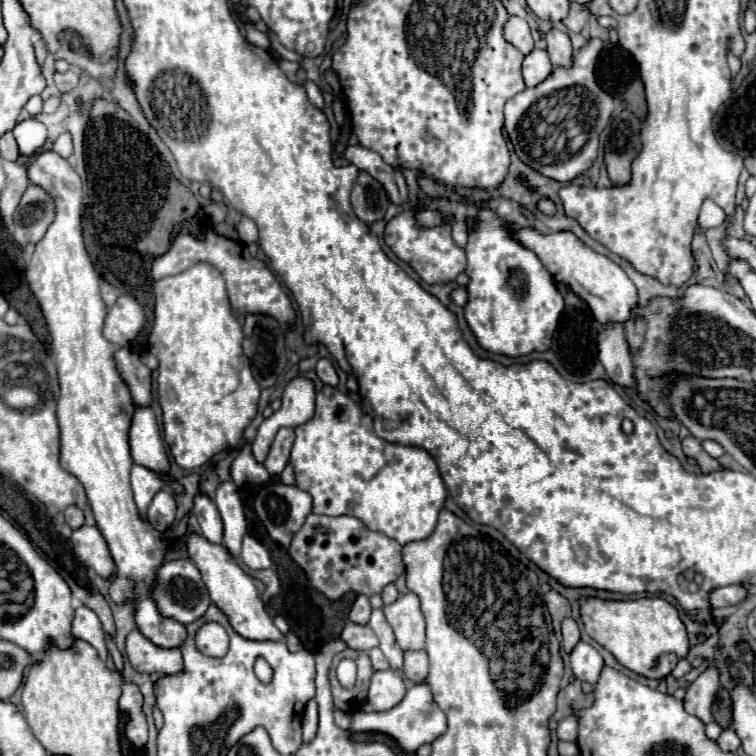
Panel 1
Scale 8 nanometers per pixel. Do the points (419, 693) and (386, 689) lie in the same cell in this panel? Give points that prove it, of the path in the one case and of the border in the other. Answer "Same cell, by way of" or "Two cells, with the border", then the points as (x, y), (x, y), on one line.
Two cells, with the border (361, 711), (368, 713), (391, 710), (402, 701), (408, 686)

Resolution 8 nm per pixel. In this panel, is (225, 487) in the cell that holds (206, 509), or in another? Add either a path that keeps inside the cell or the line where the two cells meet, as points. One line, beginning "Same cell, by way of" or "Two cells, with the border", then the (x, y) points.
Two cells, with the border (213, 499), (213, 501), (216, 503), (216, 506), (218, 507), (218, 512), (220, 512), (222, 522), (224, 523), (222, 544)

